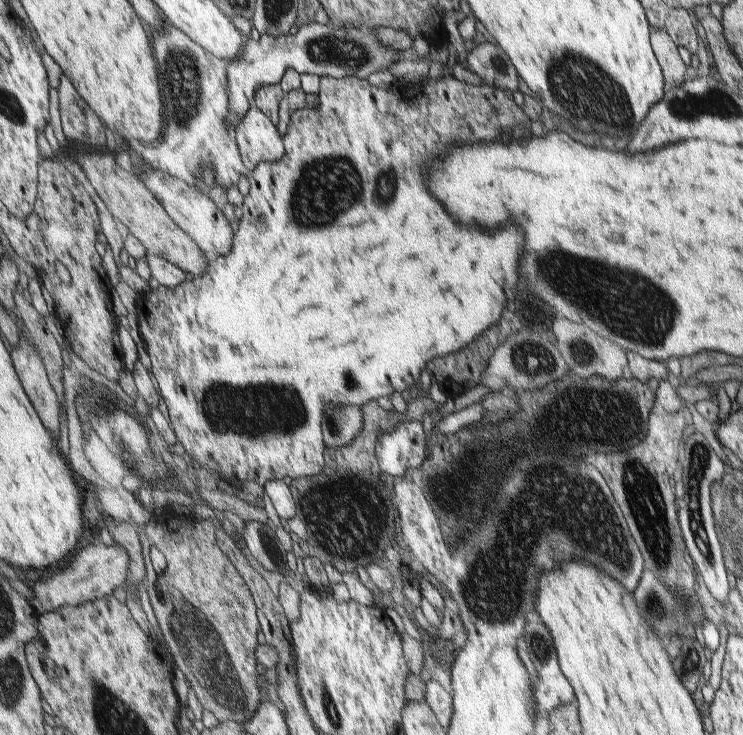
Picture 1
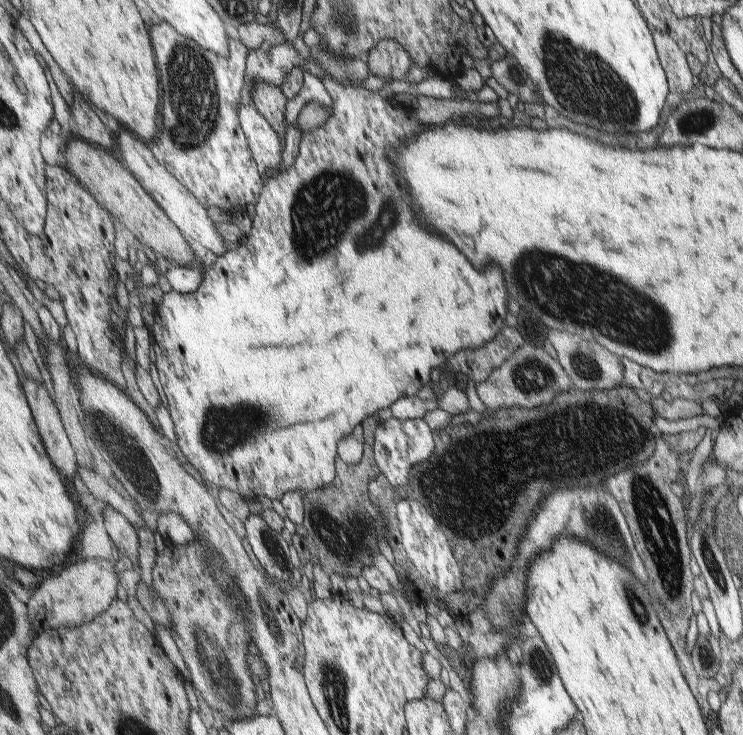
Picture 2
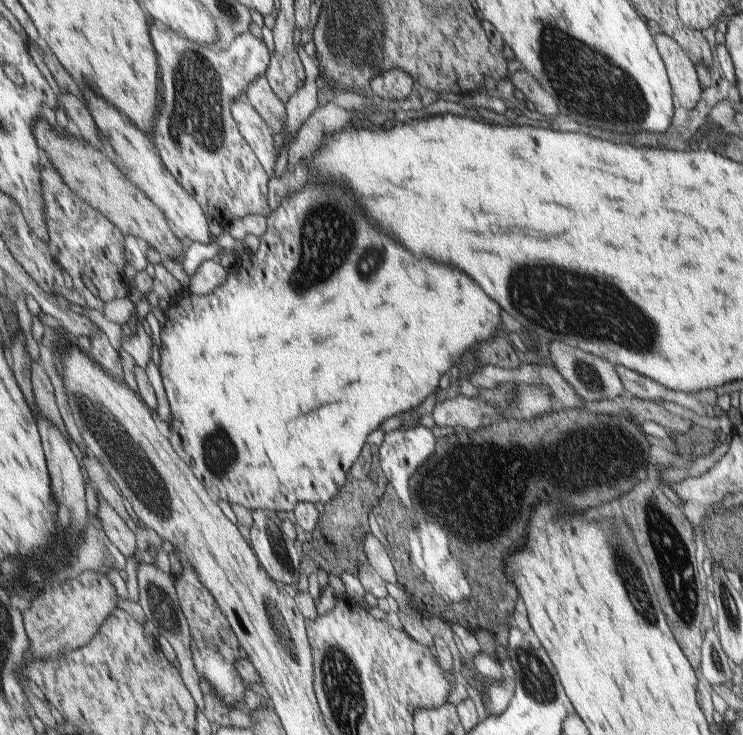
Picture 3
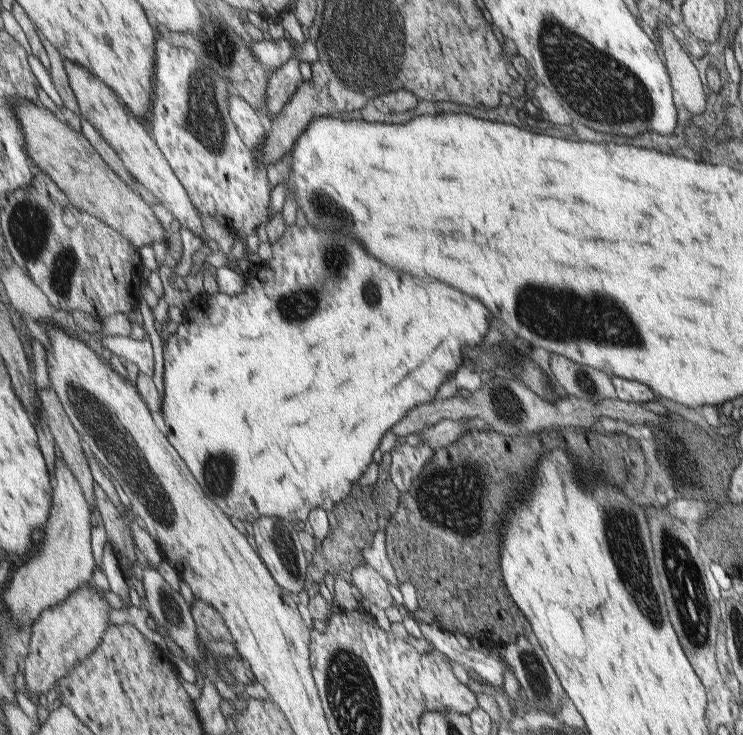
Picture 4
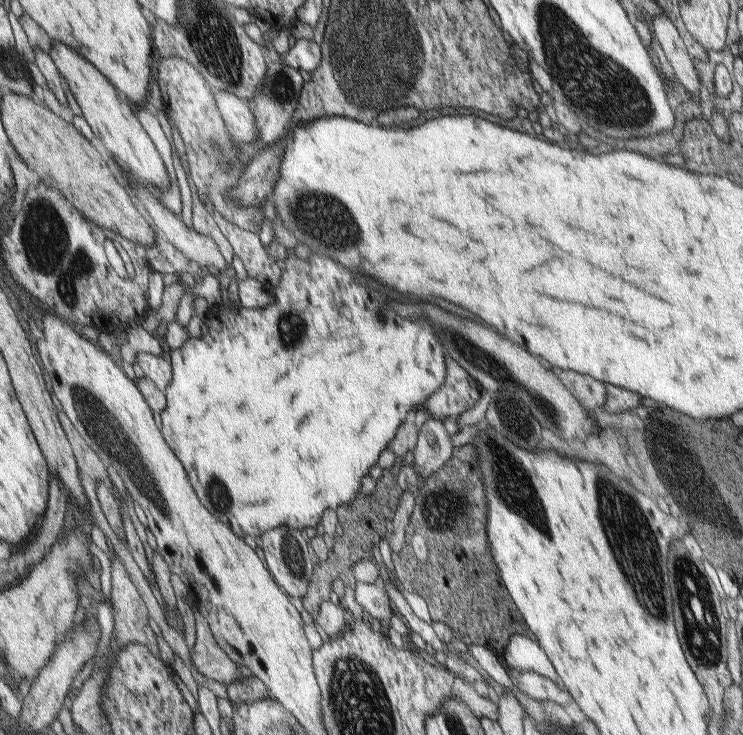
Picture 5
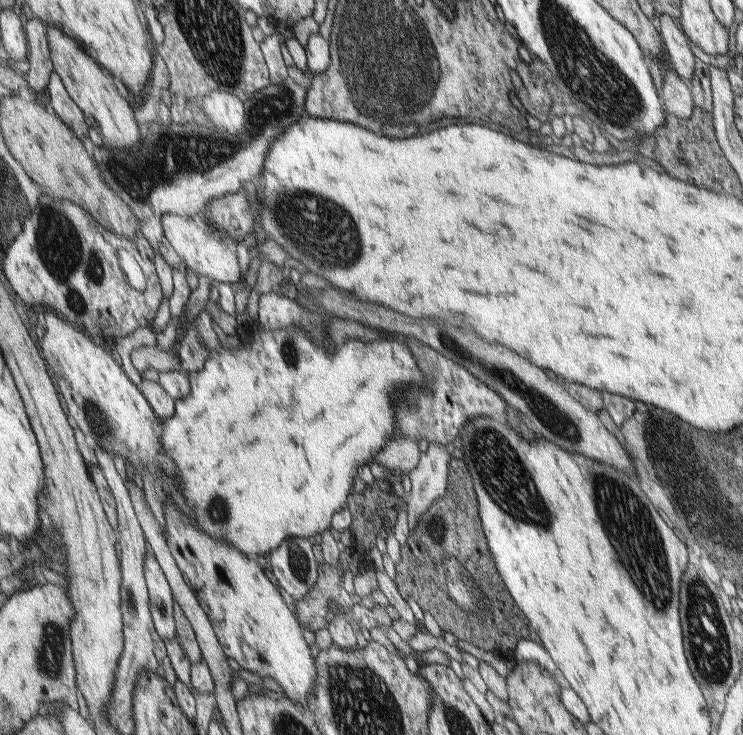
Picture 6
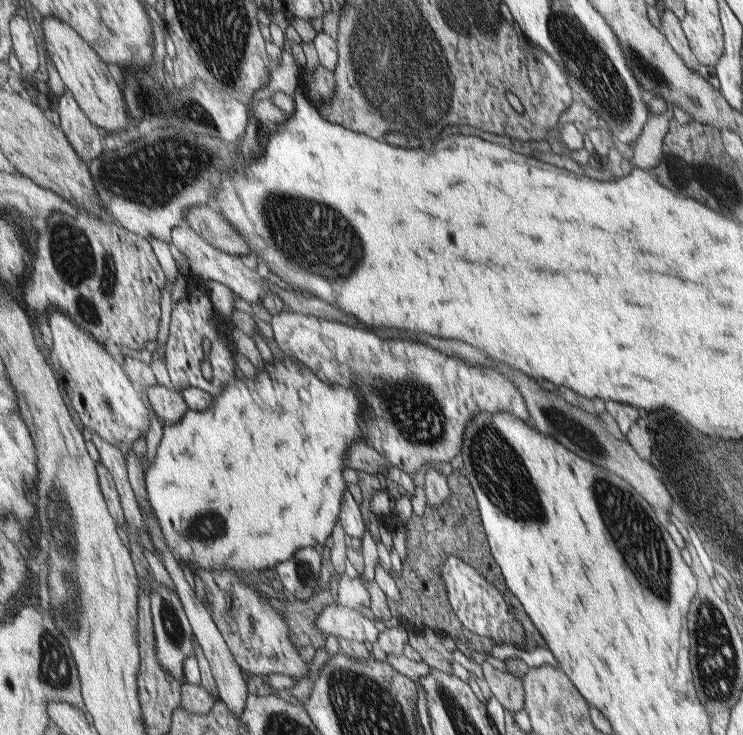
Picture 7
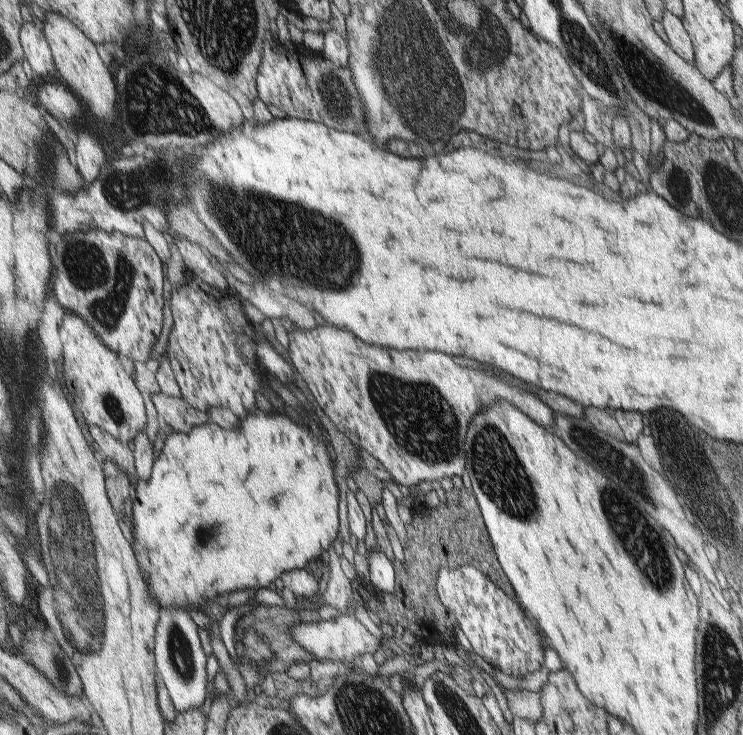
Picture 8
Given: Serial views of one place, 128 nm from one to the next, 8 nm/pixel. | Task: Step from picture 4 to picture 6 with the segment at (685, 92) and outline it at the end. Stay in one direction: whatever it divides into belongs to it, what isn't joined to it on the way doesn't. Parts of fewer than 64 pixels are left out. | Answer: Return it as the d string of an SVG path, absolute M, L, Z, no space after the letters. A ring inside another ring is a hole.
M669 14L659 15L656 23L674 70L685 83L690 85L695 72L696 56L690 49L684 33Z

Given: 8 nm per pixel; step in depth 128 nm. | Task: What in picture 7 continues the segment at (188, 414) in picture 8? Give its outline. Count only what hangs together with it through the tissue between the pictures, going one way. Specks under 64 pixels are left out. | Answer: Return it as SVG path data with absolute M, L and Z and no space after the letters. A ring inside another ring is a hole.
M160 385L152 386L148 391L155 411L158 412L164 425L180 424L184 416L190 412L190 404L186 402L184 394L178 392L178 389Z

